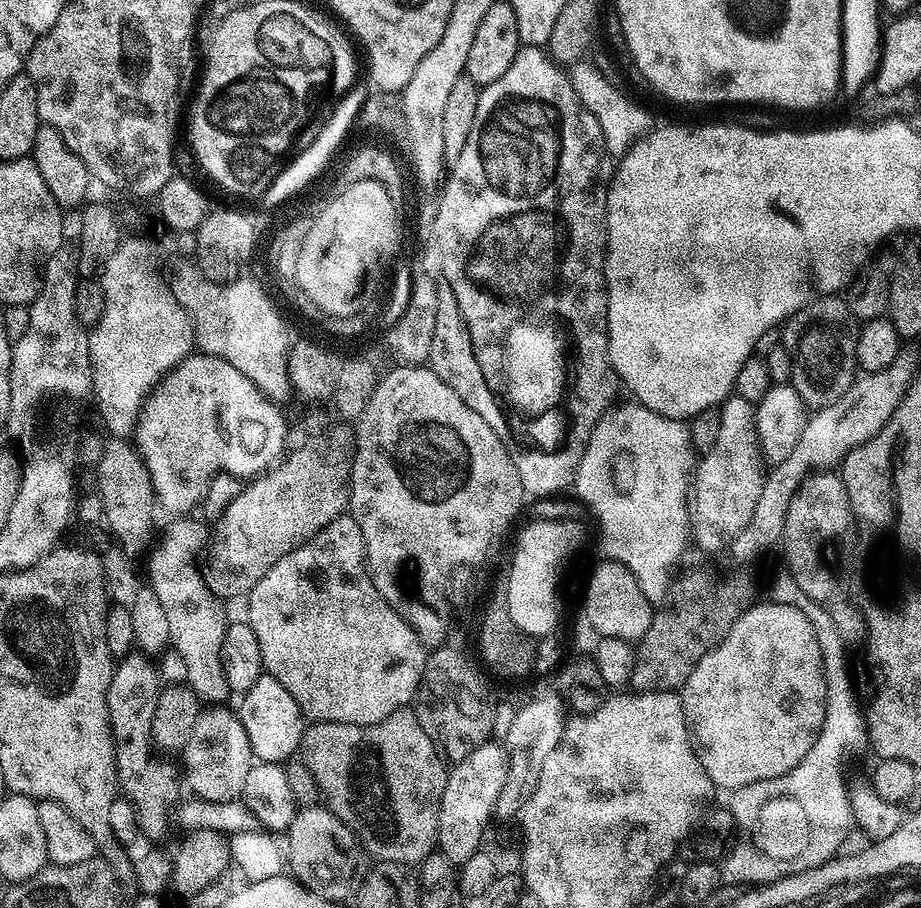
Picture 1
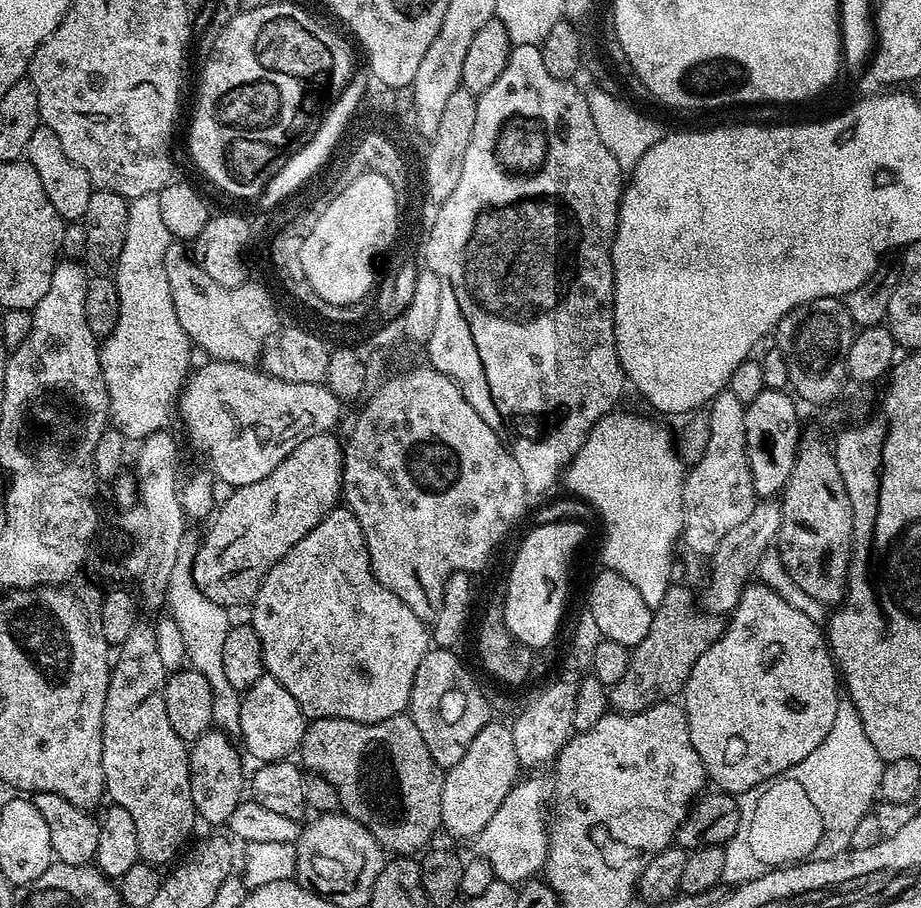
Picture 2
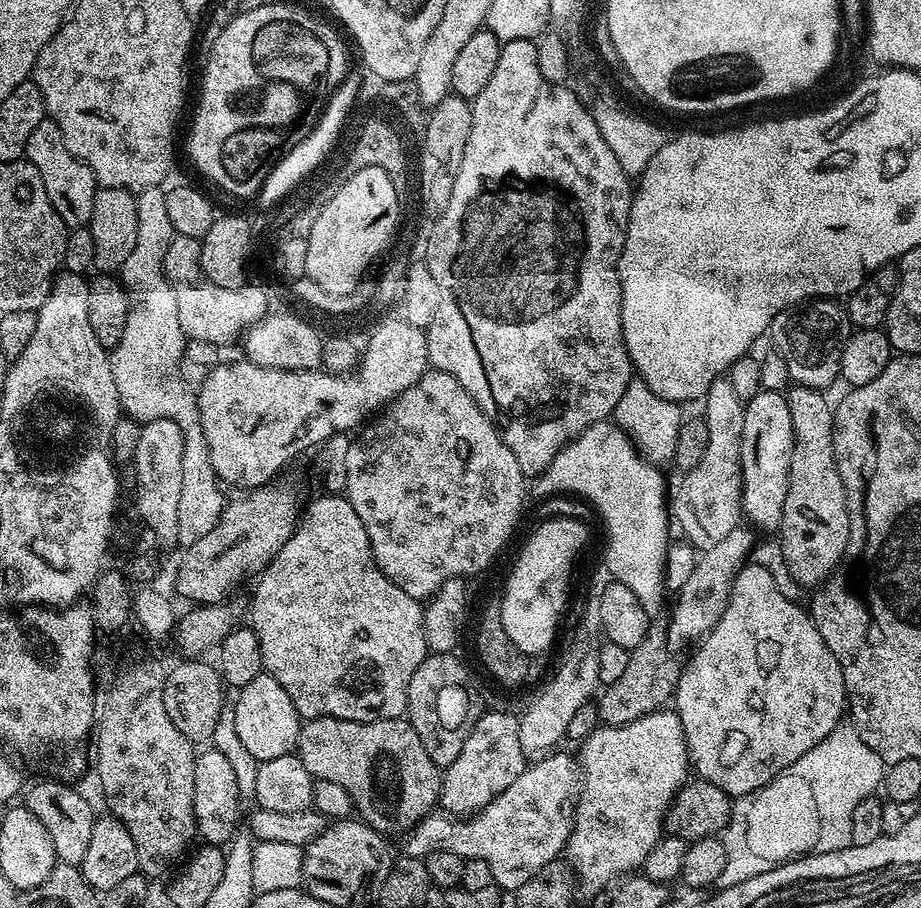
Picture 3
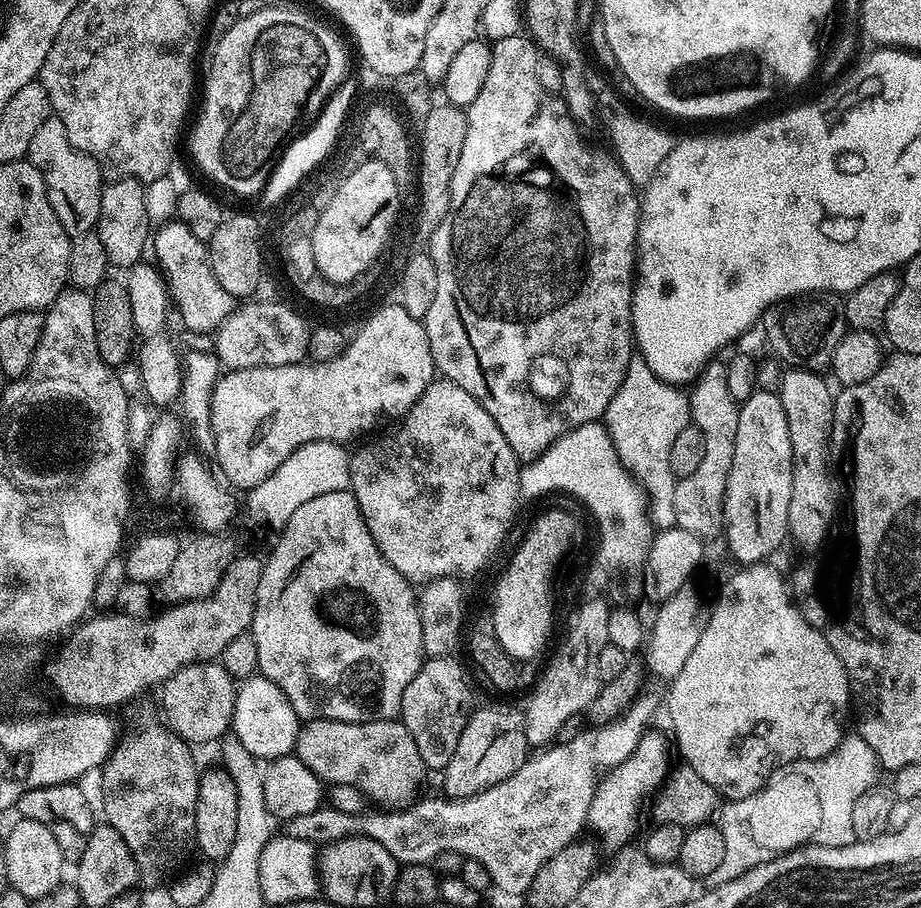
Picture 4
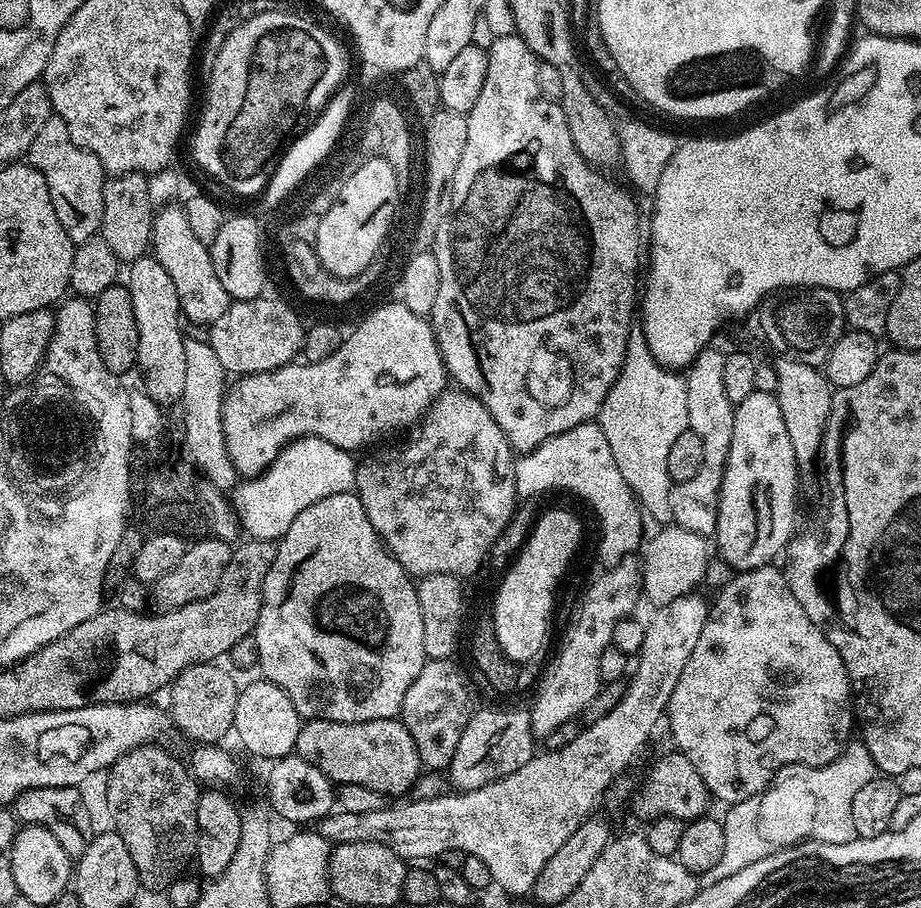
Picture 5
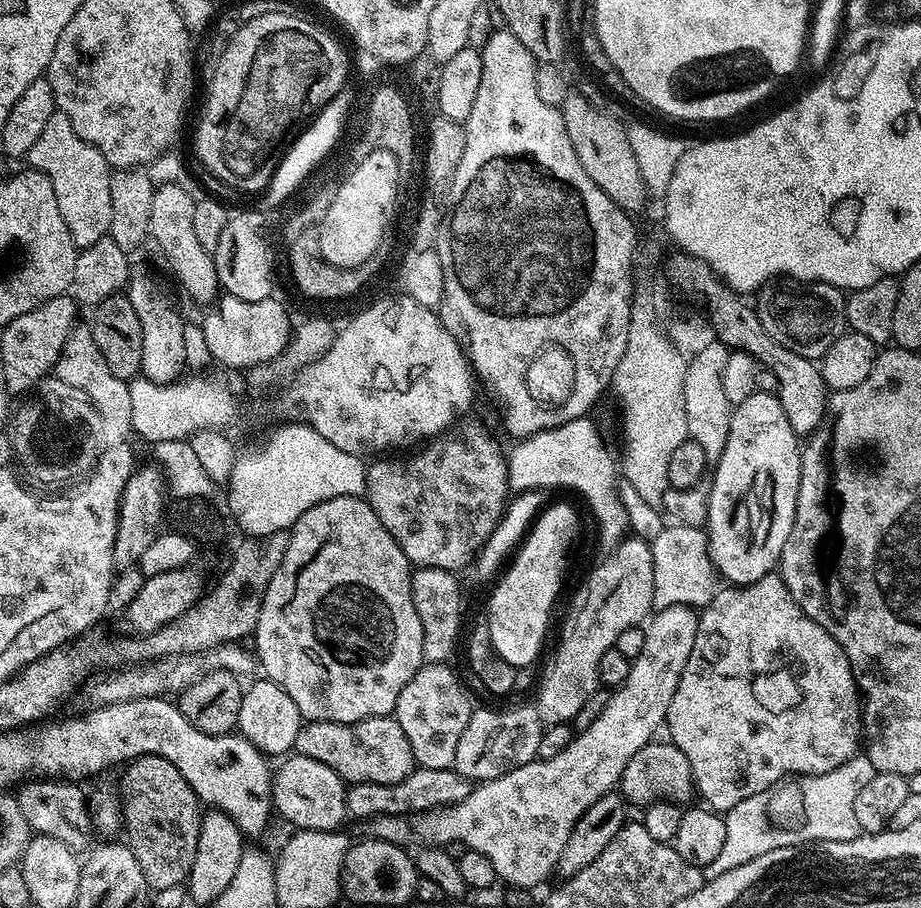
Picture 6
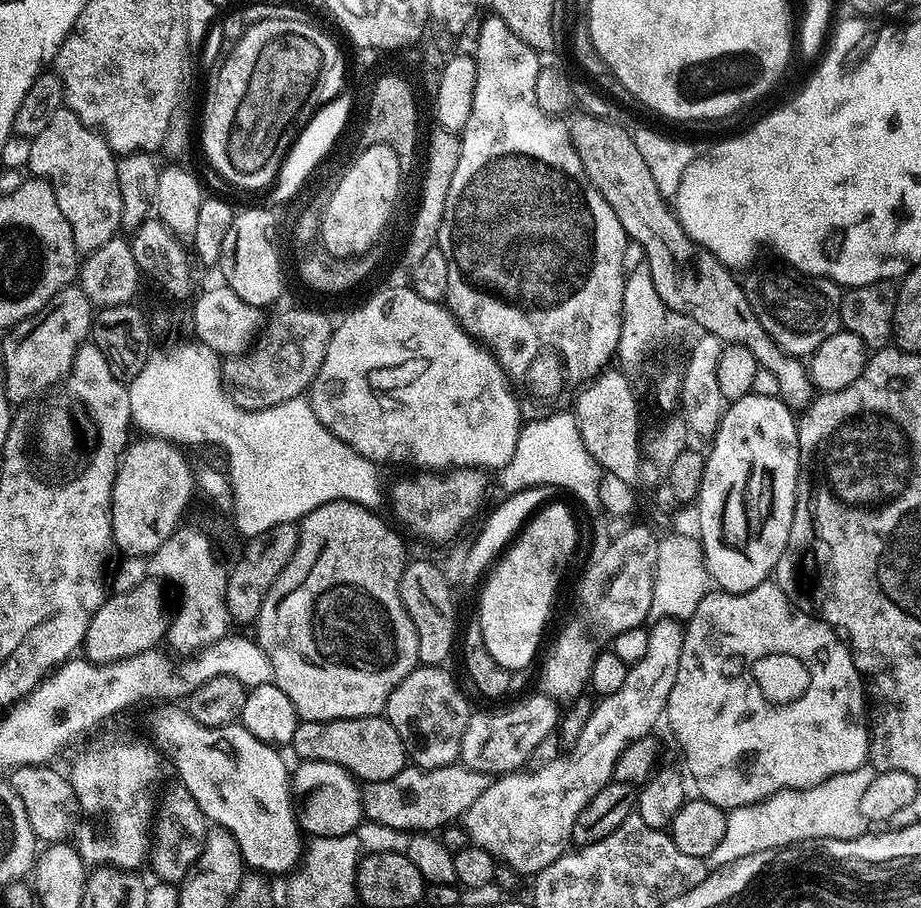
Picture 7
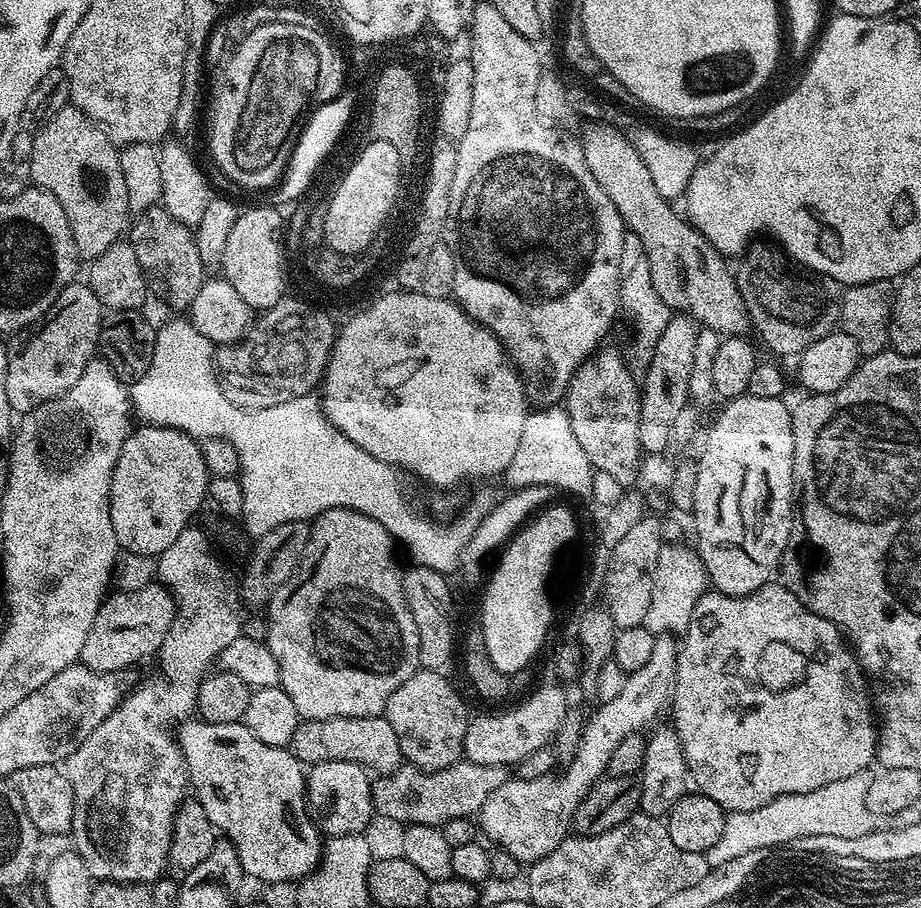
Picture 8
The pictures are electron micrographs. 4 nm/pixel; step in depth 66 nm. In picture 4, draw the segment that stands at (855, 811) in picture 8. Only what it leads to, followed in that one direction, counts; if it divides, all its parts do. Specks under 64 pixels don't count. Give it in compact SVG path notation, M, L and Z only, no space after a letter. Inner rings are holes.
M859 734L845 735L840 744L837 745L832 752L826 754L817 760L795 760L793 764L782 766L770 779L762 785L754 794L750 794L750 798L742 798L741 800L727 801L719 809L718 827L722 834L722 842L726 842L726 854L722 858L722 863L714 869L709 876L703 877L702 884L705 889L717 888L722 886L722 882L730 882L730 878L738 878L738 874L746 874L746 870L754 870L754 866L762 866L762 862L770 862L775 856L780 856L784 852L789 852L795 848L800 848L803 844L817 844L818 846L846 846L852 844L856 840L854 834L854 802L858 802L858 798L862 798L862 794L873 791L877 787L876 775L881 775L882 769L876 760L874 750L870 750L870 746L866 746L866 742Z

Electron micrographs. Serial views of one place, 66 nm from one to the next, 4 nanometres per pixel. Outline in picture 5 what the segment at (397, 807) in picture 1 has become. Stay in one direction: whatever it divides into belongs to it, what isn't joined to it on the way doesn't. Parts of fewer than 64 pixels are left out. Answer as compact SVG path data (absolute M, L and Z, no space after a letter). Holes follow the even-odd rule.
M310 720L300 725L295 755L306 762L318 766L322 774L326 774L333 785L357 784L374 790L385 798L400 798L403 792L411 793L416 781L422 775L422 765L418 758L418 750L414 746L414 738L410 738L410 730L406 730L403 720L371 720L370 722L354 722L339 724L329 720Z

